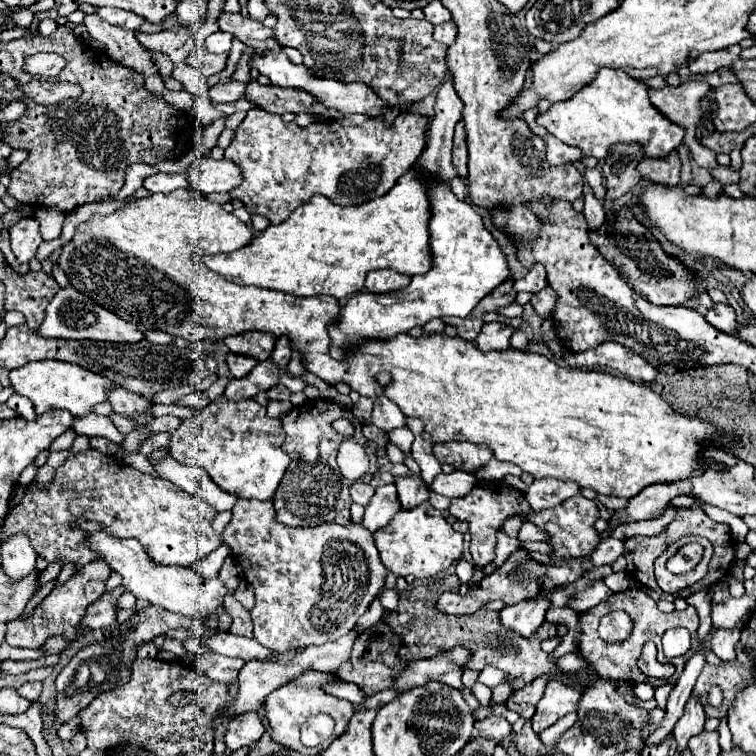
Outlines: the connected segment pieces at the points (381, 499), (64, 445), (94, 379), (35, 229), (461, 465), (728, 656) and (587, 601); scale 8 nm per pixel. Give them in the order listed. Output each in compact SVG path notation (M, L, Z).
M395 484L389 486L379 486L375 490L375 496L371 498L369 506L365 508L365 516L363 522L365 528L373 534L379 528L383 528L385 524L389 524L389 520L393 520L393 516L399 512L399 498L395 492Z
M69 428L65 434L61 434L53 444L51 444L51 452L53 450L67 450L67 448L71 448L71 444L73 444L73 440L75 440L75 436L79 436L73 428Z
M41 360L41 362L29 362L17 370L9 372L11 386L17 394L27 396L35 404L35 412L43 414L51 408L65 408L73 416L83 418L93 412L95 404L107 402L109 384L111 380L105 380L105 376L99 376L95 372L89 372L77 364L59 362L59 360Z
M23 218L9 228L11 250L19 262L29 262L35 258L39 244L43 242L39 232L39 222L35 218Z
M447 442L433 446L435 456L441 464L451 464L455 470L477 472L491 460L491 450L471 442Z
M719 630L713 636L713 652L721 660L735 660L735 644L739 642L739 630Z
M597 582L597 584L593 584L591 588L587 588L585 592L581 592L579 596L577 596L577 600L575 602L571 602L571 608L575 610L575 612L585 612L585 610L589 610L589 608L593 608L593 606L597 606L599 602L603 602L603 600L607 600L609 596L613 596L615 592L613 590L609 590L607 588L607 584L605 582Z

